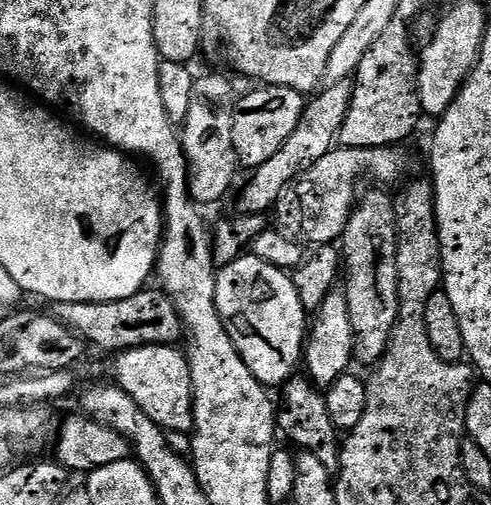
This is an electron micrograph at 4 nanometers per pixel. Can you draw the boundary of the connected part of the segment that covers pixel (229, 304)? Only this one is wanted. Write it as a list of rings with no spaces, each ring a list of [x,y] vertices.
[[[245,254],[237,261],[233,261],[228,267],[222,268],[215,276],[215,300],[217,301],[217,313],[221,317],[221,321],[225,325],[225,329],[229,333],[229,337],[233,341],[235,348],[241,353],[241,361],[245,361],[245,365],[249,365],[249,369],[253,373],[253,377],[257,377],[257,381],[263,384],[268,389],[278,388],[280,385],[287,382],[296,374],[297,368],[300,366],[301,360],[305,355],[305,336],[309,331],[309,315],[304,311],[301,305],[301,297],[297,297],[297,289],[295,288],[295,280],[282,267],[274,267],[265,261],[261,261],[253,254]]]

